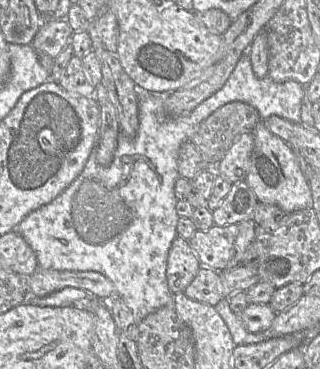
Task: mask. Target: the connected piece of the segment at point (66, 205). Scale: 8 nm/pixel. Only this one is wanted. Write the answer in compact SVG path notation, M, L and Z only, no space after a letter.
M245 52L238 60L237 65L235 66L224 86L212 96L201 102L191 112L177 117L168 116L163 108L165 96L167 94L169 93L149 92L143 88L138 88L139 126L136 135L133 138L129 138L119 133L114 158L108 166L101 166L97 162L95 145L82 172L76 177L76 179L50 203L37 208L25 216L16 228L16 231L26 240L26 242L35 252L39 268L60 271L95 271L106 276L115 285L117 295L123 299L126 305L132 311L137 324L139 324L146 316L155 312L161 307L174 306L174 295L171 293L168 287L166 268L172 242L177 236L177 223L179 220L179 216L176 211L176 204L178 200L175 197L174 186L176 180L180 177L177 159L181 145L188 141L190 136L198 129L199 125L210 114L219 109L221 106L233 101L241 101L253 106L259 112L261 118L264 121L270 116L279 116L295 123L301 122L301 102L304 94L304 86L296 81L275 82L268 76L264 78L257 78L252 69L250 56L248 52Z

